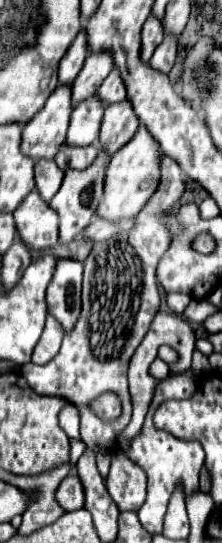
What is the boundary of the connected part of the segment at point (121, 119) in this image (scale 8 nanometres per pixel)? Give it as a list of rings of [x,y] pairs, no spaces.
[[[130,101],[114,103],[104,109],[104,119],[100,127],[100,145],[108,155],[114,155],[124,147],[138,131],[138,119],[130,107]]]

